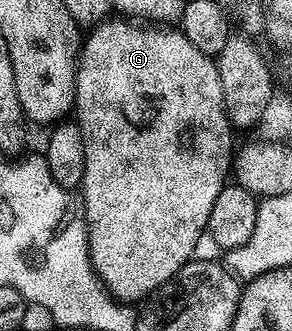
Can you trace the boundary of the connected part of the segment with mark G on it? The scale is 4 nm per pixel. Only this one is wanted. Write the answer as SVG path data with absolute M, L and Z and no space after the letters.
M110 17L96 24L90 31L93 32L90 35L88 32L84 36L77 61L75 121L81 127L85 146L85 164L79 198L85 209L85 224L89 226L89 252L93 268L97 270L101 282L105 284L105 288L114 299L126 305L133 305L136 304L136 299L149 294L152 296L160 291L165 284L176 277L185 263L194 258L193 250L196 249L201 234L203 237L209 226L212 206L215 205L216 198L226 187L231 175L235 158L235 146L233 147L235 131L225 111L223 84L219 82L219 69L216 62L210 56L199 53L199 49L195 49L195 45L187 41L187 37L180 29L174 29L169 25L142 25L125 17Z

